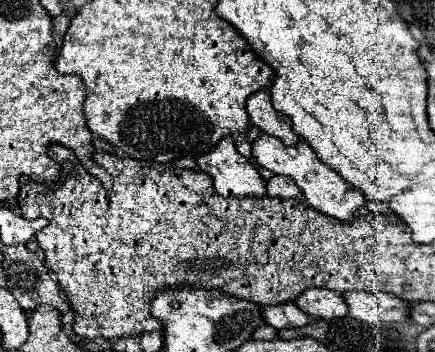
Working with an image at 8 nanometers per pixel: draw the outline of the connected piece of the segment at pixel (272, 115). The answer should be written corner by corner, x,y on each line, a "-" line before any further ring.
266,89
256,91
248,97
248,115
256,127
260,127
268,135
278,137
284,145
298,143
298,135
292,131
290,119
272,107
270,93

